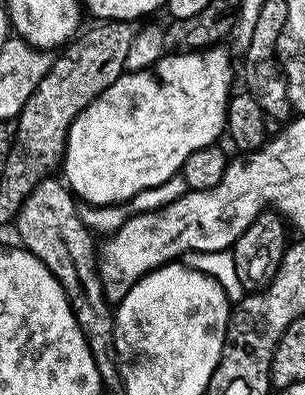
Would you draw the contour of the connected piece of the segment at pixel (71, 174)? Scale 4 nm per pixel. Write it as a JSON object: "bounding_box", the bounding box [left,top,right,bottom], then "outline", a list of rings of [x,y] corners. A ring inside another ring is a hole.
{"bounding_box":[61,46,233,205],"outline":[[[216,46],[202,52],[164,54],[152,68],[140,72],[124,71],[109,90],[93,98],[93,102],[73,118],[67,145],[63,148],[61,176],[72,193],[80,201],[92,205],[126,205],[146,188],[161,186],[178,177],[185,158],[189,158],[193,150],[216,143],[227,127],[227,101],[233,95],[232,53],[225,49]]]}

